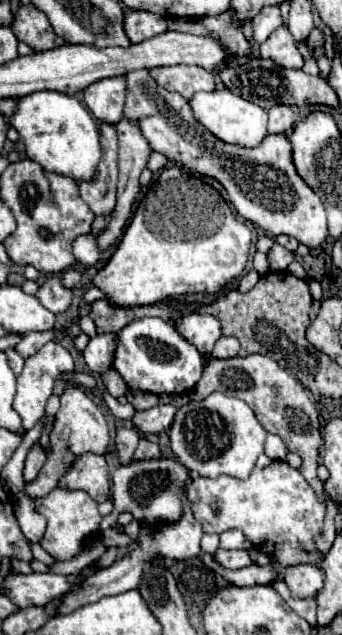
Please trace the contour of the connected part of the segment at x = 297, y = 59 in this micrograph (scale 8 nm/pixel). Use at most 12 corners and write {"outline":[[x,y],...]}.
{"outline":[[286,27],[262,45],[260,57],[300,69],[304,59]]}

